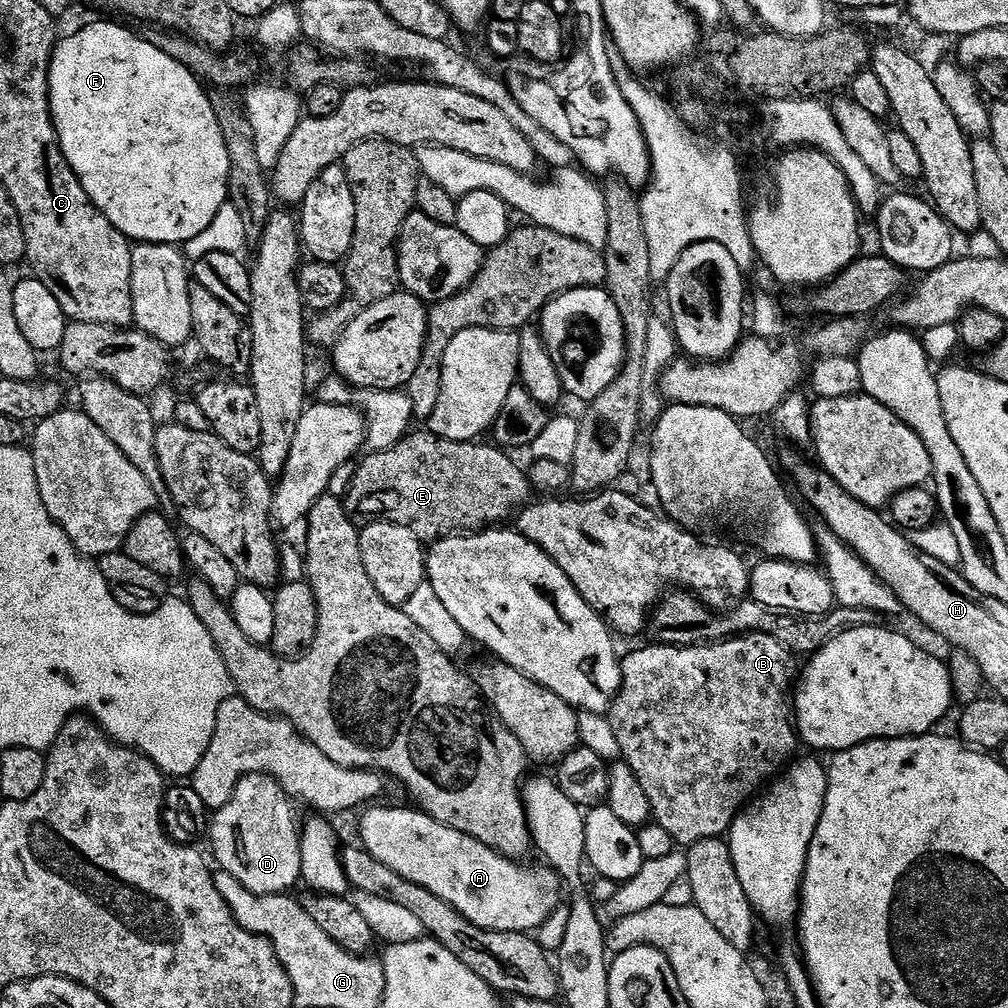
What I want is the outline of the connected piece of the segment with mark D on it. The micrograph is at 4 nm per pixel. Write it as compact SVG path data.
M250 774L234 786L230 802L215 809L210 820L210 841L219 871L230 874L259 896L283 896L301 883L302 850L298 820L292 817L293 801L272 776Z

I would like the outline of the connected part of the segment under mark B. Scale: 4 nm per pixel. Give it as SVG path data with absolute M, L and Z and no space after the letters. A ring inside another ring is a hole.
M747 632L744 636L725 638L710 644L674 644L653 643L653 648L640 648L626 655L620 662L620 692L606 713L614 735L618 738L623 763L634 770L634 778L642 785L646 798L650 798L652 820L671 834L680 846L691 846L703 840L718 840L732 827L733 820L741 810L797 755L798 733L794 727L794 704L790 693L798 676L797 657L788 651L788 647L778 638L761 632Z

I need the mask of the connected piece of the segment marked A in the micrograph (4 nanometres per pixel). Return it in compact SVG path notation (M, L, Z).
M380 806L369 807L360 820L362 847L374 854L382 866L390 866L402 878L418 882L430 894L438 894L442 902L454 906L474 926L495 932L532 934L555 914L562 881L552 868L523 868L523 863L498 854L450 826L442 826L442 822L415 807L376 807Z

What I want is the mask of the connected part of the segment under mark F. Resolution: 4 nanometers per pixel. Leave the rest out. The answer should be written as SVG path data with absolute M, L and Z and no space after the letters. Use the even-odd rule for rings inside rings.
M88 24L77 30L73 36L59 41L52 51L52 60L48 63L48 101L52 107L52 121L58 134L58 142L66 162L74 170L78 182L86 190L90 202L110 218L123 236L129 241L142 244L171 244L182 246L190 238L198 238L210 222L214 222L214 214L222 210L228 199L228 175L230 174L230 154L226 154L226 142L222 138L222 130L218 126L218 118L214 114L212 97L206 91L205 85L196 79L196 75L186 66L174 62L170 54L162 54L158 46L146 42L143 35L131 32L120 24Z

